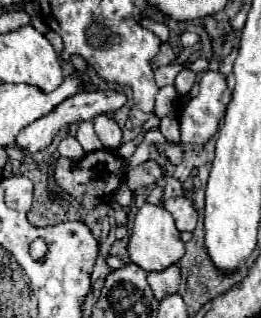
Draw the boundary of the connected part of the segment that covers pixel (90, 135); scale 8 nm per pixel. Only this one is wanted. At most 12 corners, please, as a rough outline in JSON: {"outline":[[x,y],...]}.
{"outline":[[79,122],[75,138],[85,152],[103,148],[91,122]]}

